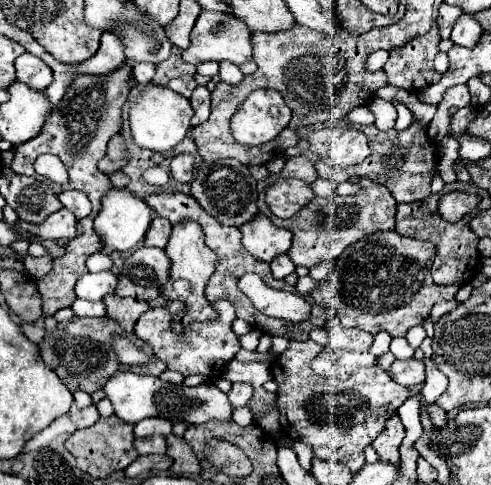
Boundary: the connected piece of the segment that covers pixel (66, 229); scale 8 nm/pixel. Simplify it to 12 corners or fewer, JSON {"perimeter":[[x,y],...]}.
{"perimeter":[[60,208],[40,226],[20,230],[48,240],[76,236],[76,216]]}

